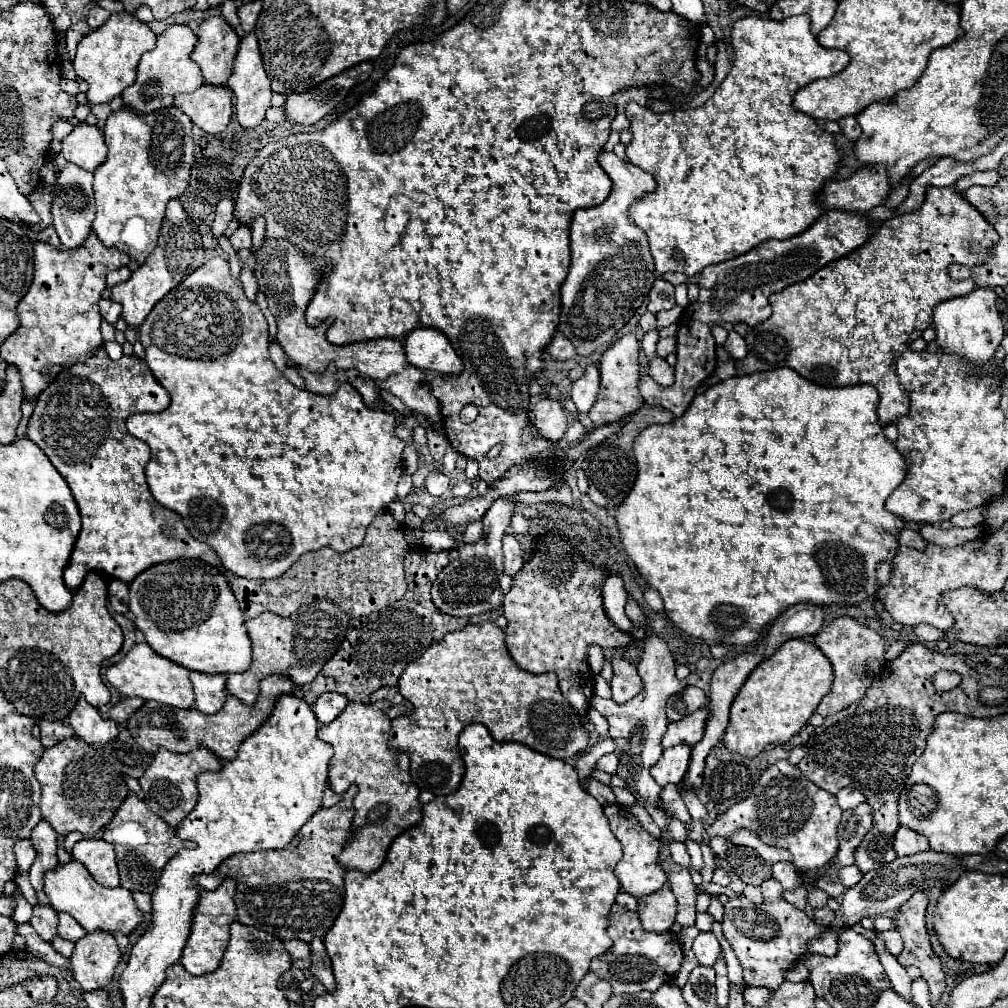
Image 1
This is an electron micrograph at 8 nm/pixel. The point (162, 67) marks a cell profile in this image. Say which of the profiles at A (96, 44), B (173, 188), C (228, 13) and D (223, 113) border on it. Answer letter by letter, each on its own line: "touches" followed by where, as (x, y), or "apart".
A: touches (138, 65)
B: touches (144, 113)
C: apart
D: touches (187, 93)

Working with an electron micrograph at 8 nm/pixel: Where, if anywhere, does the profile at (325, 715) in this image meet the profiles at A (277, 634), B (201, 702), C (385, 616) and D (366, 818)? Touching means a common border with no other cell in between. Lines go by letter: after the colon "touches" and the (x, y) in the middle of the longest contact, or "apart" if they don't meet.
A: apart
B: apart
C: touches (332, 692)
D: touches (336, 717)

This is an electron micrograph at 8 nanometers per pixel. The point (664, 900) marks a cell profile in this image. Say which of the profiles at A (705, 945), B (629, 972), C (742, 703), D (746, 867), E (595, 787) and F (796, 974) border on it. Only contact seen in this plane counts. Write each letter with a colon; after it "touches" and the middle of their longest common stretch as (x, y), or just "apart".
A: apart
B: touches (649, 930)
C: apart
D: apart
E: apart
F: apart

